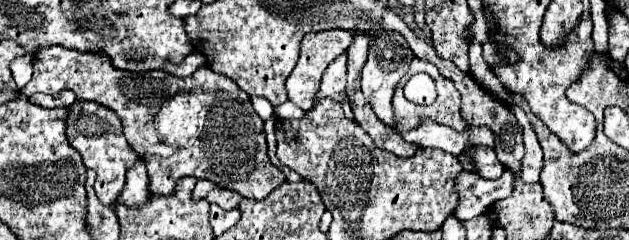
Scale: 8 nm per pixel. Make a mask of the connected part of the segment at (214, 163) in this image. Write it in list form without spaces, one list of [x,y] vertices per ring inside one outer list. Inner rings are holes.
[[[49,46],[45,50],[37,50],[33,68],[35,68],[33,78],[21,90],[21,94],[31,96],[35,92],[57,94],[61,90],[73,90],[79,100],[99,102],[111,108],[121,118],[125,138],[149,168],[149,182],[151,182],[149,190],[155,196],[173,194],[177,182],[185,176],[211,180],[215,184],[221,184],[223,188],[235,190],[245,198],[255,198],[255,200],[263,200],[271,190],[275,190],[285,182],[281,170],[269,162],[263,120],[253,110],[249,94],[245,94],[237,84],[235,88],[231,86],[227,90],[197,92],[197,94],[217,94],[217,98],[221,98],[221,102],[217,102],[217,106],[221,106],[221,118],[213,118],[213,122],[209,122],[209,130],[201,134],[201,142],[193,142],[193,146],[171,148],[165,146],[165,142],[157,138],[157,130],[153,130],[153,118],[157,114],[157,106],[161,106],[161,102],[165,100],[159,102],[149,100],[151,96],[147,84],[149,80],[143,78],[145,74],[115,68],[107,54],[101,52],[81,54],[79,50],[69,50],[65,46]]]

